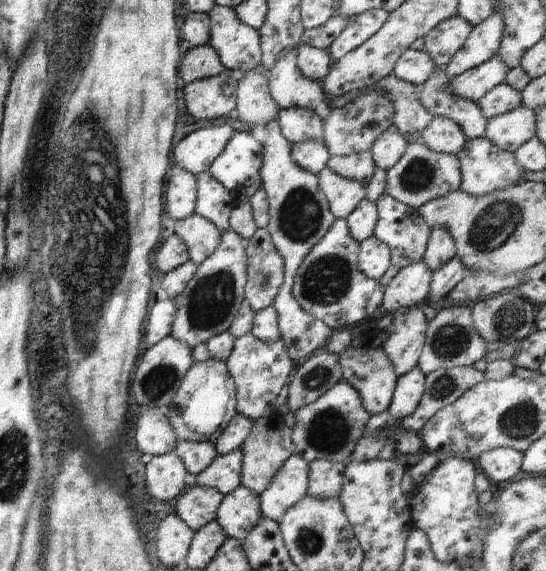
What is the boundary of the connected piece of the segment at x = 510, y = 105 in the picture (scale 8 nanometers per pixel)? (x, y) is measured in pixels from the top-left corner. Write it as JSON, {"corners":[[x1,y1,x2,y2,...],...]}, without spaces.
{"corners":[[502,82,488,91,484,97,481,97,477,104,482,115,485,115,486,119,492,119,492,117,522,106,522,95,519,91,512,89,510,85]]}

